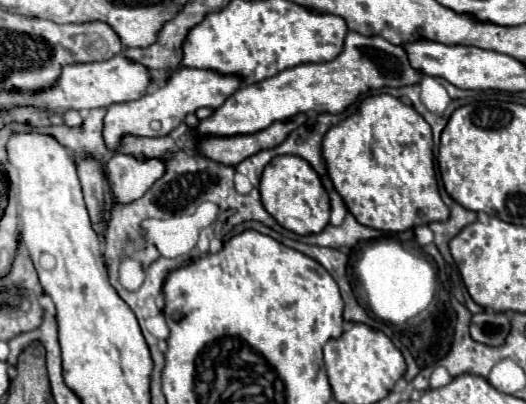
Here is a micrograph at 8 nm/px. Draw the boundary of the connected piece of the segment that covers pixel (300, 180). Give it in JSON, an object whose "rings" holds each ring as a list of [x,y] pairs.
{"rings":[[[281,155],[271,159],[271,163],[263,171],[259,193],[261,193],[261,203],[265,211],[273,215],[273,219],[281,227],[297,235],[321,233],[329,223],[329,195],[323,189],[313,167],[305,163],[305,159],[301,157]]]}

